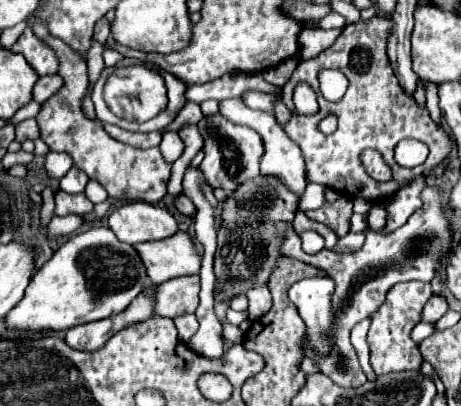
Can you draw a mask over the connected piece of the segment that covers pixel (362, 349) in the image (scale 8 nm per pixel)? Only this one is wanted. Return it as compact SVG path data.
M364 319L360 321L354 329L352 329L352 345L360 357L360 365L368 377L368 381L374 381L376 379L376 373L370 365L370 349L368 349L368 343L366 343L366 335L368 335L368 329L370 329L370 319Z

